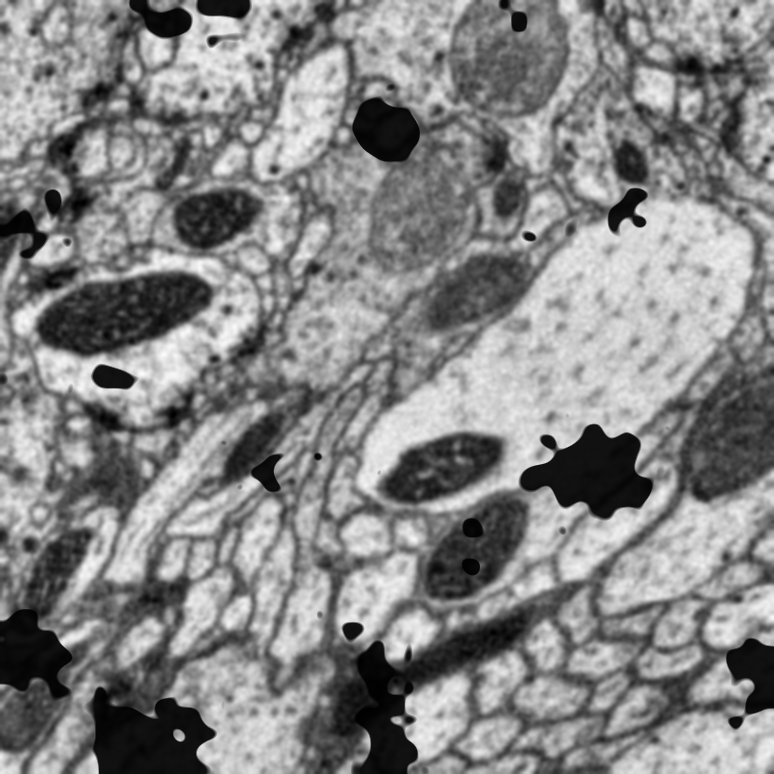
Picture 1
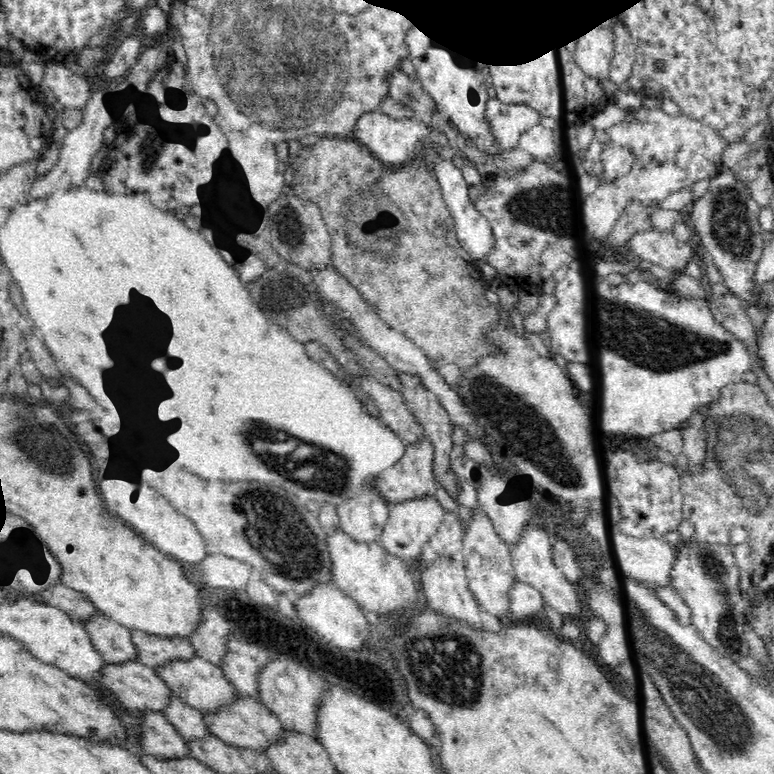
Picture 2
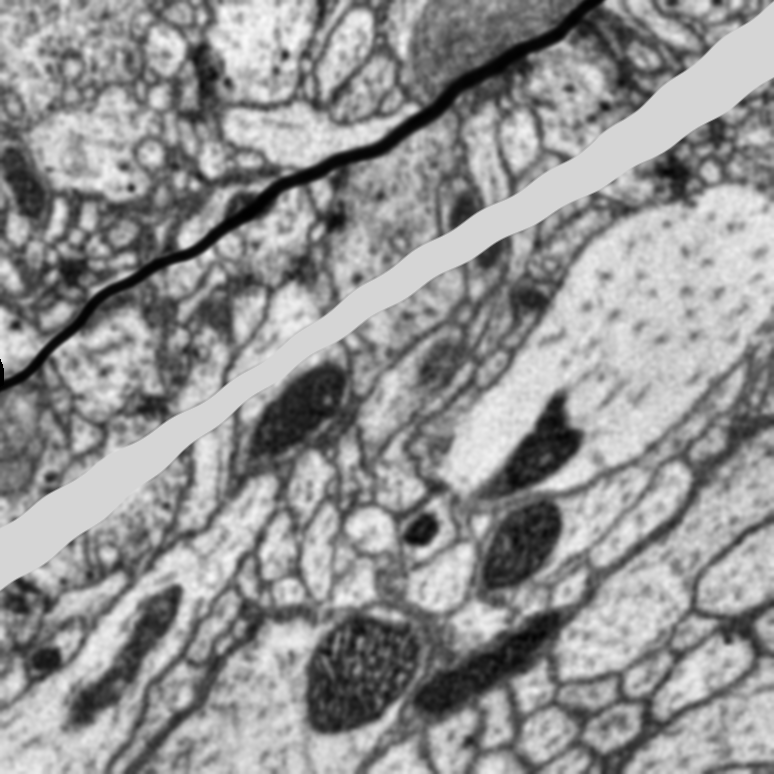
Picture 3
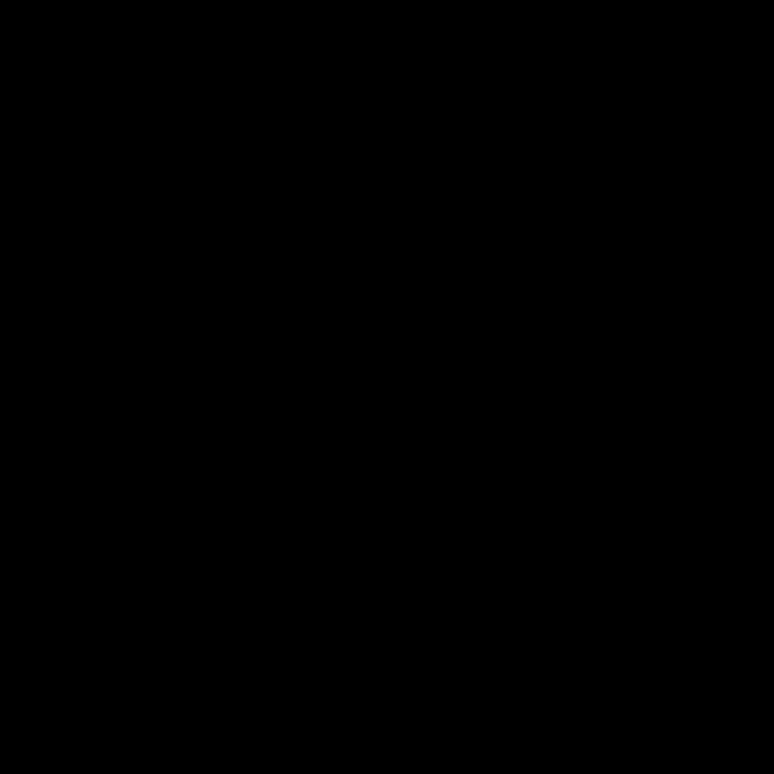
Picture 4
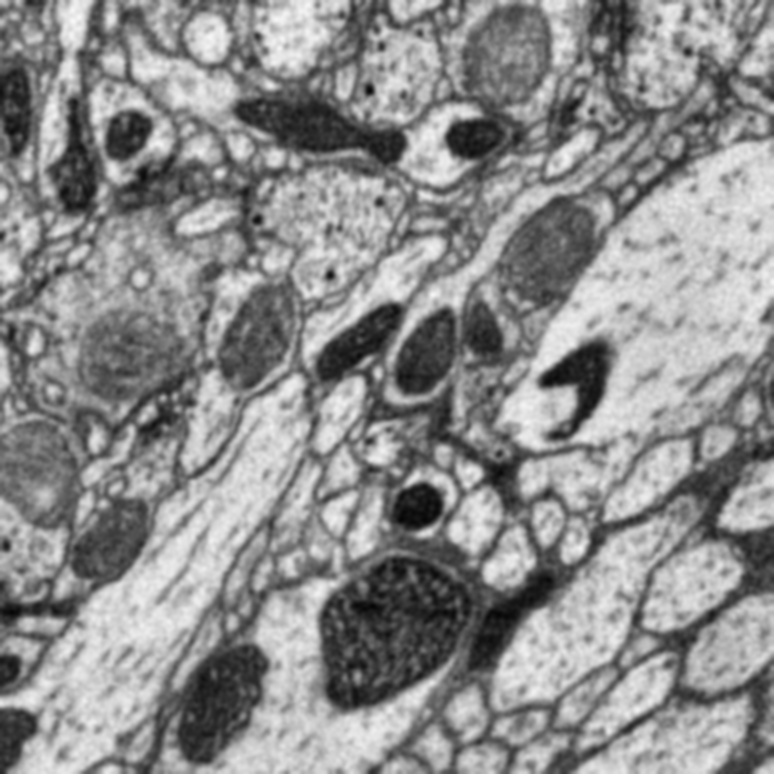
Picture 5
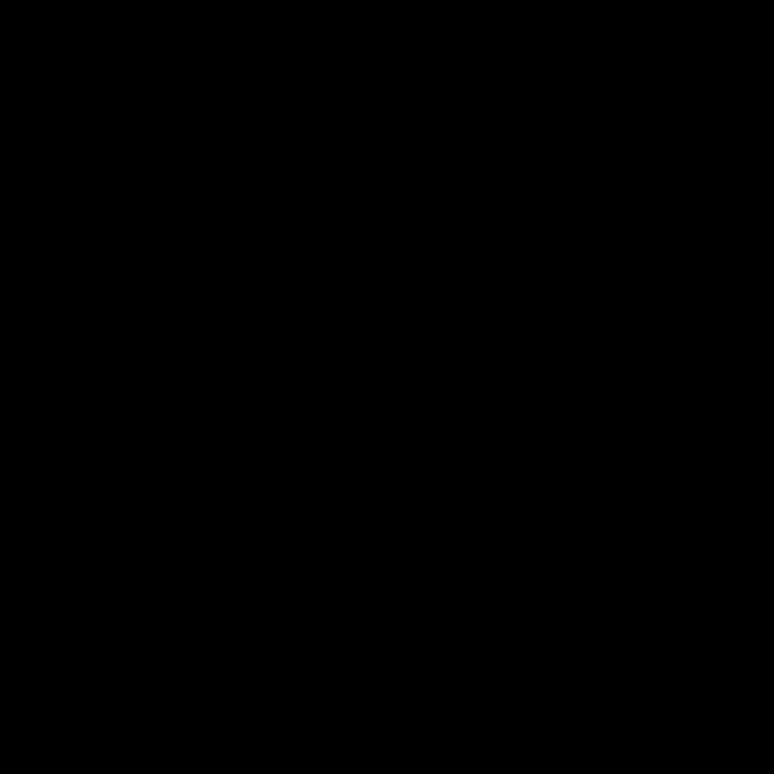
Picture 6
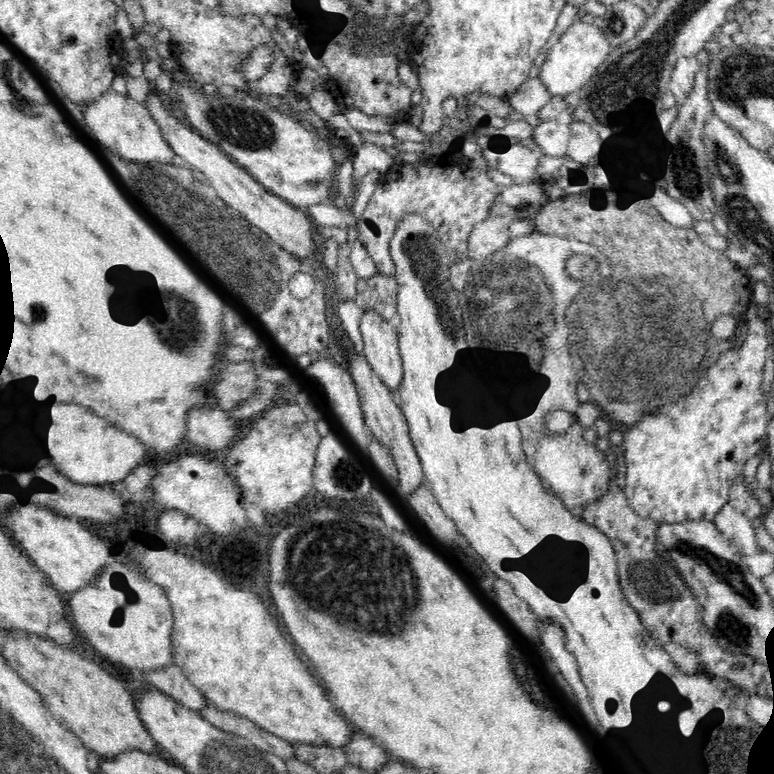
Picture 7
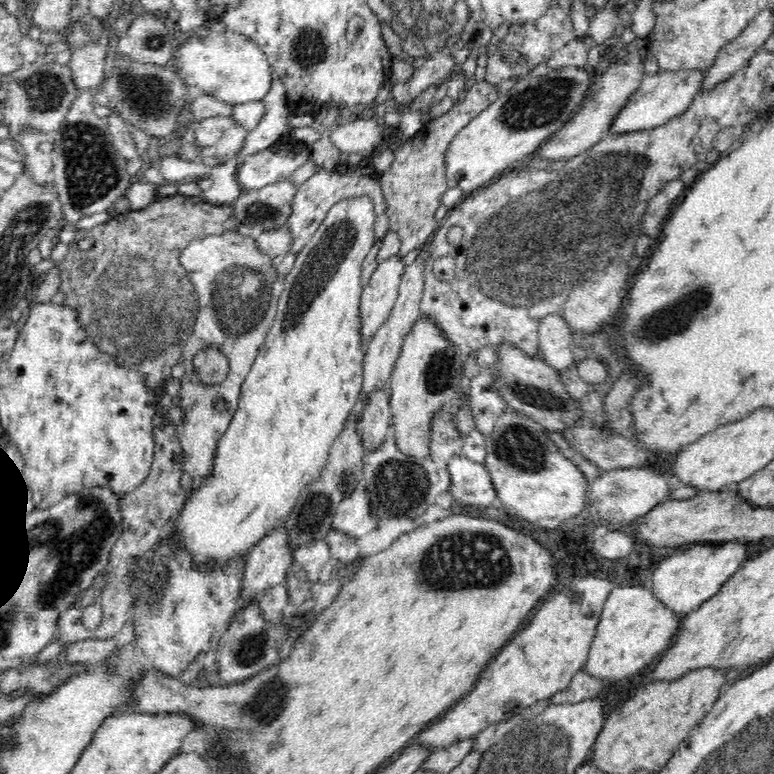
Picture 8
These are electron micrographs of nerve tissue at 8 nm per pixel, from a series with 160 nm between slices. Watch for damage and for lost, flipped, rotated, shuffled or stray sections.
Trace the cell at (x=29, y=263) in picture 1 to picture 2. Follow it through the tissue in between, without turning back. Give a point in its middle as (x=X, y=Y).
(x=661, y=248)

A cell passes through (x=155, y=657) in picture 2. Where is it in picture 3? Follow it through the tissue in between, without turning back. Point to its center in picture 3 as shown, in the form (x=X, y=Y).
(x=593, y=695)

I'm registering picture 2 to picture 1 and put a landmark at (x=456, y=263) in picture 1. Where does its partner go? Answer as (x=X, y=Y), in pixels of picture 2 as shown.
(x=335, y=271)

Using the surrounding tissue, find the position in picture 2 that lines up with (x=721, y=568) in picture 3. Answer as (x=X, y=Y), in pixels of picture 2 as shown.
(x=61, y=558)

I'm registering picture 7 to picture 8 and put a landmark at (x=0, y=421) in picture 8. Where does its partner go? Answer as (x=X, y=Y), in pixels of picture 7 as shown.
(x=768, y=454)

